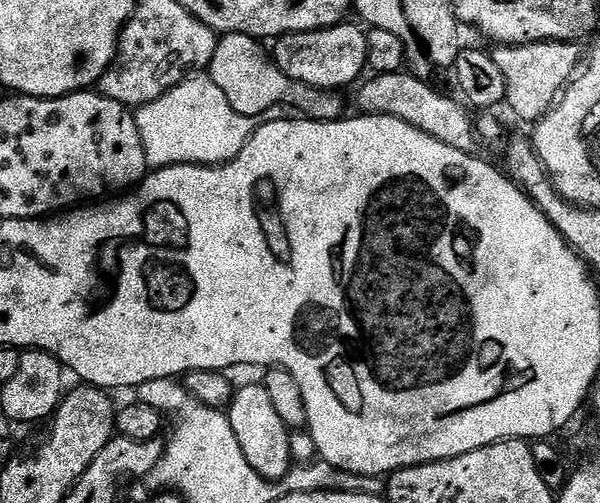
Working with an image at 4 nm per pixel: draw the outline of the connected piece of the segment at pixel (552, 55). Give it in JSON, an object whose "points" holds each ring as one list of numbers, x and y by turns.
{"points":[[528,42,522,46,498,45,492,51,495,64,499,64,499,72,503,72,503,84,507,84,505,102,513,109,515,117,522,118,523,121,529,122,528,124,535,124,553,107,565,87,573,81,575,71,582,65,583,50,581,54,579,47,580,45,571,42]]}

